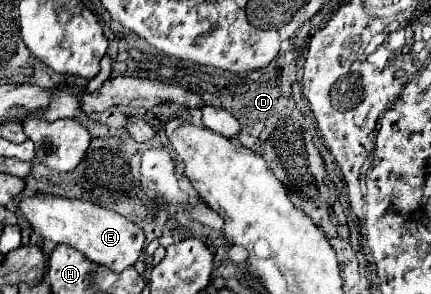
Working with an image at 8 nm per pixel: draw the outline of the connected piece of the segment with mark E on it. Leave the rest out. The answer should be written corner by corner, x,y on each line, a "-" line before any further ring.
38,194
22,200
20,214
30,222
32,230
40,234
44,240
52,244
66,244
74,250
80,250
92,262
104,264
114,272
122,272
134,266
144,250
146,236
140,226
112,210
88,206
88,202
84,200
66,200

